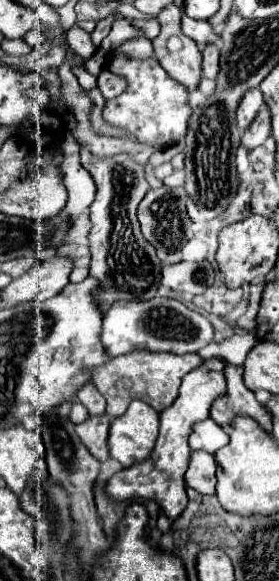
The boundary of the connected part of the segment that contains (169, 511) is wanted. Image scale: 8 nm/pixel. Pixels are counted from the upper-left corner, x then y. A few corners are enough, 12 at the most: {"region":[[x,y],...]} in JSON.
{"region":[[223,363],[185,375],[159,413],[151,455],[107,481],[111,501],[153,499],[169,521],[189,503],[191,425],[225,393]]}

